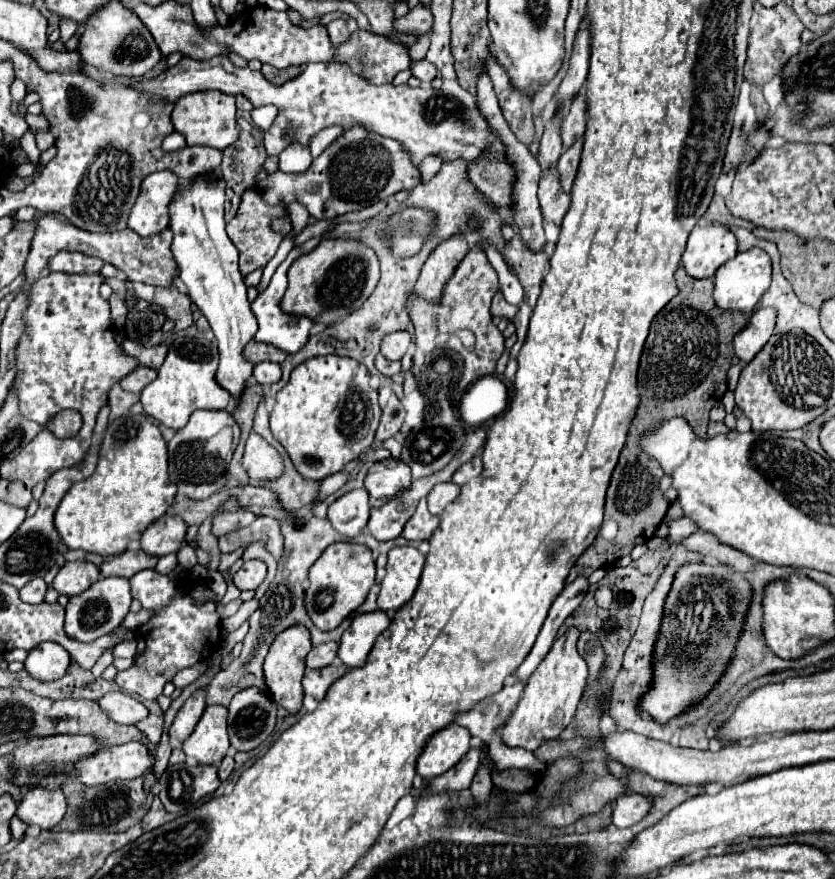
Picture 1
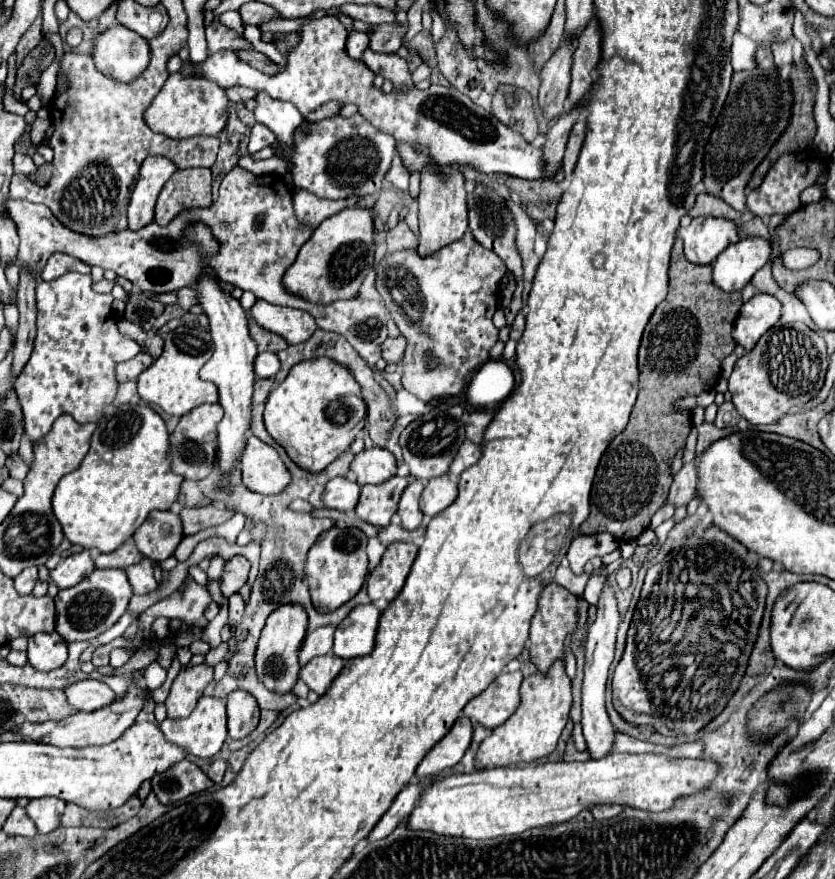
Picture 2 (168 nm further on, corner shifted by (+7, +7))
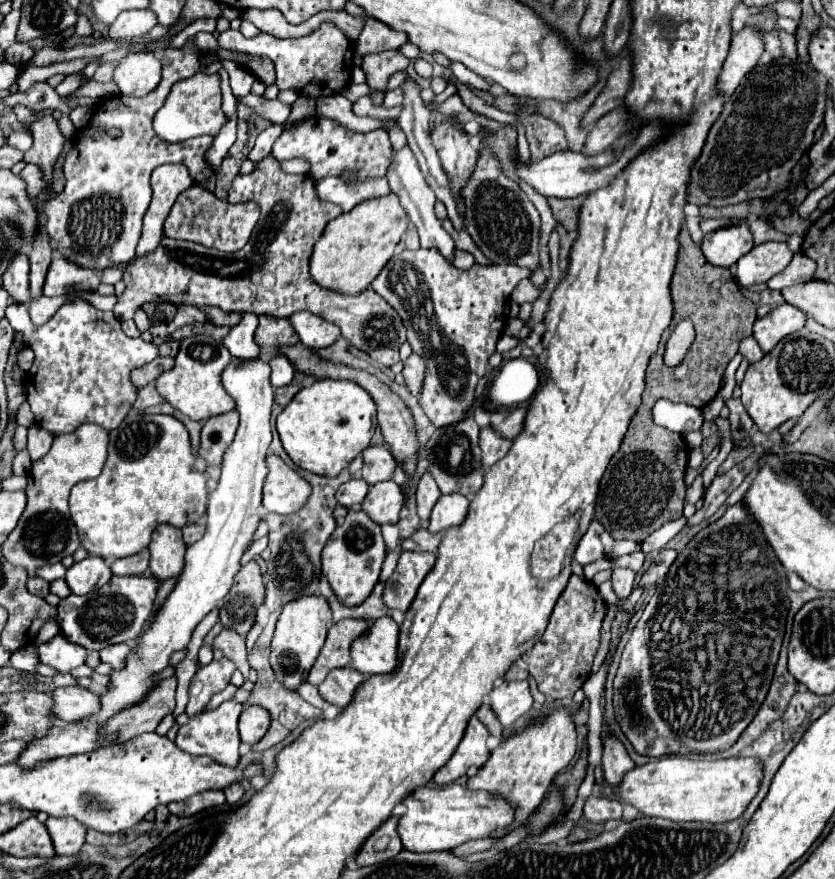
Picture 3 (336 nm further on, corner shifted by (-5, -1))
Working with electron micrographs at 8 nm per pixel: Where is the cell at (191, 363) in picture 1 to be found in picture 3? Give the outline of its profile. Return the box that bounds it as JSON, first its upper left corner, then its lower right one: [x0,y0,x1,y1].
[156,335,234,421]

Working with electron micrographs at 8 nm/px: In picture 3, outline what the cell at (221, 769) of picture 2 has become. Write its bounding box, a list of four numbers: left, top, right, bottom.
[224,783,244,805]

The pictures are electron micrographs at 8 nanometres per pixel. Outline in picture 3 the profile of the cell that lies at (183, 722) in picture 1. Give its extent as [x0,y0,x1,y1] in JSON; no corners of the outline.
[186,657,236,717]

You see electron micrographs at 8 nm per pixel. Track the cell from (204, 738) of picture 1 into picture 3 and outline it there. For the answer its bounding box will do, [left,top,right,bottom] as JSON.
[176,699,244,767]

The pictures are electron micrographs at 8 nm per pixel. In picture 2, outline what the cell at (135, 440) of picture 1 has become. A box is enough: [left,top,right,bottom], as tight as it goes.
[52,405,184,553]

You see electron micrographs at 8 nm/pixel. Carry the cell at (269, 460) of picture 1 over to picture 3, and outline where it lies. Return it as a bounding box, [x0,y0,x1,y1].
[262,453,312,515]

